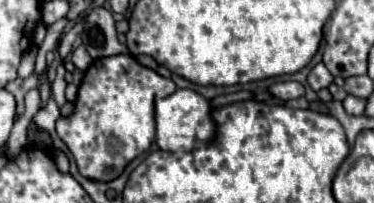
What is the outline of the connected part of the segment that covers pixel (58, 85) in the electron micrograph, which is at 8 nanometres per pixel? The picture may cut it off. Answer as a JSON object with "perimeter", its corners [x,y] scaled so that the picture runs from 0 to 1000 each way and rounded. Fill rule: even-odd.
{"perimeter":[[[163,310],[150,345],[150,384],[136,424],[139,473],[158,527],[168,522],[179,498],[174,483],[174,433],[179,424],[179,404],[174,404],[176,355],[171,315]]]}

